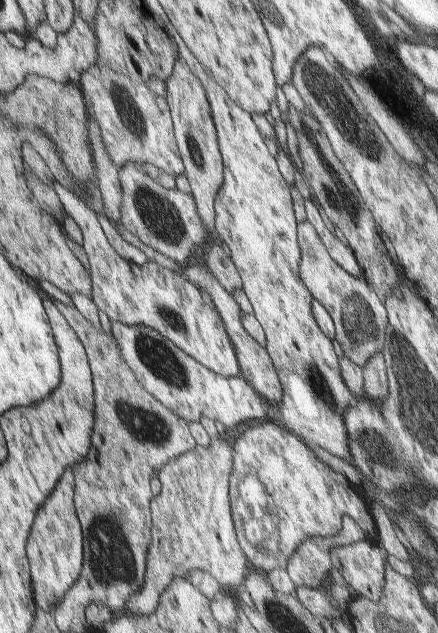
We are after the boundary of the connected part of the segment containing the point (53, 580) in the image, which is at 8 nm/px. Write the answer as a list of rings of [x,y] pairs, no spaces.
[[[69,469],[51,495],[50,501],[39,511],[27,546],[31,558],[32,575],[37,604],[53,613],[56,605],[70,593],[82,577],[86,558],[86,534],[75,504],[77,479]]]

